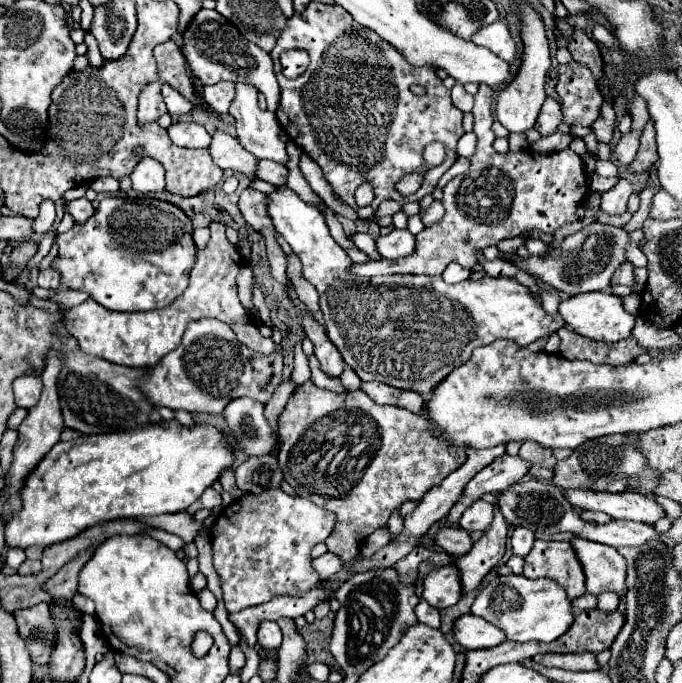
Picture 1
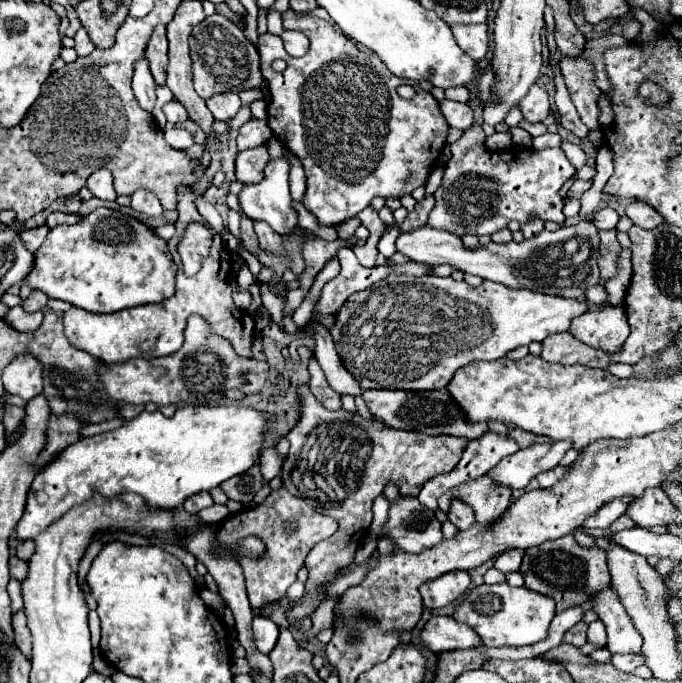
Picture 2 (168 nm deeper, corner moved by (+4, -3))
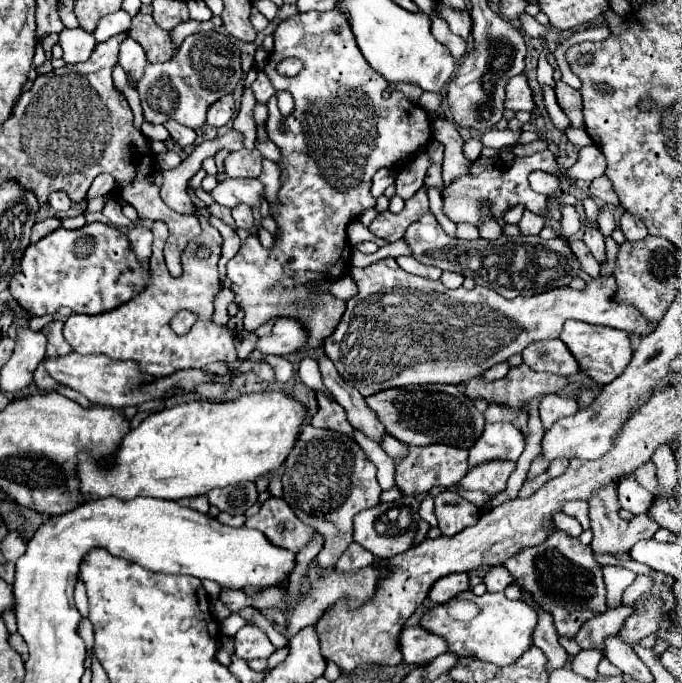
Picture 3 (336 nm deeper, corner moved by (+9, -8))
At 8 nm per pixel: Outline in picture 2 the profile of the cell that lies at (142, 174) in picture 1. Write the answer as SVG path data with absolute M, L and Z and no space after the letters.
M136 190L136 194L132 194L132 208L148 216L160 216L164 212L160 200L150 190Z

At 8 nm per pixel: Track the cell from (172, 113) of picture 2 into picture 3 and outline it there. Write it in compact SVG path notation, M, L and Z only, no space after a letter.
M169 119L169 121L165 123L165 127L167 127L169 135L173 137L173 141L175 141L175 143L179 143L181 147L193 145L193 143L195 143L195 139L197 139L197 133L195 133L191 127L185 127L185 125L181 125L181 123L173 121L173 119Z

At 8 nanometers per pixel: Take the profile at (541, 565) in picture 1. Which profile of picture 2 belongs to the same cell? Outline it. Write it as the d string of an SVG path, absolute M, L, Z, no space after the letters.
M572 534L560 540L544 542L544 546L538 546L534 552L528 550L524 554L520 572L524 576L526 588L556 600L556 612L588 602L598 590L602 590L610 582L606 552L600 548L592 548L592 550L580 548Z

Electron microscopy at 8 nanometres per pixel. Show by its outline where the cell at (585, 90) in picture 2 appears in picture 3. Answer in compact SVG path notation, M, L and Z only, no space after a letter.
M557 81L557 87L555 87L555 95L557 95L557 103L559 107L563 109L563 113L569 117L571 125L573 127L585 127L585 121L583 121L583 107L581 107L581 93L569 85L565 85L563 81Z

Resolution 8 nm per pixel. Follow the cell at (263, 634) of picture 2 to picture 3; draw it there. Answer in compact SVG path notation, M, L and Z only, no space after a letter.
M245 625L243 629L239 629L233 639L235 639L235 655L245 661L261 659L261 657L267 659L275 651L265 631L253 625Z

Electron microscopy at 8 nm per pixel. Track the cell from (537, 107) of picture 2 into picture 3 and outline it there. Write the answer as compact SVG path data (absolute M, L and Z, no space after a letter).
M517 75L517 77L509 79L505 107L511 109L511 111L533 111L535 103L533 103L531 89L527 85L525 75Z

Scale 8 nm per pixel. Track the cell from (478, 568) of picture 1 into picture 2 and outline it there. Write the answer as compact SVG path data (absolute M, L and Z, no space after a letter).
M480 476L462 486L456 486L456 490L452 490L452 492L446 492L440 498L440 510L442 510L442 506L446 506L446 500L450 500L452 496L460 498L468 506L472 506L480 526L494 526L502 520L504 512L508 510L512 490L506 486L492 484L492 480L488 476Z

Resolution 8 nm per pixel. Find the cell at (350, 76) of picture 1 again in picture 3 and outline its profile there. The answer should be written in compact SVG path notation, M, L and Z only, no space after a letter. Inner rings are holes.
M309 11L293 15L279 23L273 37L275 49L267 59L265 73L271 79L275 91L289 91L295 101L293 113L285 119L287 131L279 131L281 113L277 107L277 97L273 95L267 101L269 119L265 129L269 139L281 149L281 189L277 193L277 201L269 205L271 217L277 223L277 233L273 235L275 245L267 249L261 245L257 233L249 235L241 243L239 253L227 263L227 277L231 279L231 291L235 293L233 301L245 313L245 329L257 329L265 321L277 321L279 317L299 319L307 327L307 343L299 351L309 351L321 347L323 341L333 335L347 307L345 301L333 297L329 291L323 291L319 283L333 283L349 275L351 247L343 231L365 209L375 205L371 195L371 177L381 167L399 171L403 161L427 147L431 139L431 121L419 105L411 103L399 91L393 91L383 99L387 81L363 59L359 47L355 47L355 35L351 35L351 27L347 27L347 19L343 19L339 11ZM335 25L341 27L339 33L333 33ZM285 57L299 57L305 63L303 71L295 77L281 77L277 73L277 63Z

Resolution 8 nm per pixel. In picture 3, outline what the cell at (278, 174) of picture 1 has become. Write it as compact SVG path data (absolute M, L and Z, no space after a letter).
M239 149L229 153L225 159L227 177L259 177L261 173L261 153L257 149Z

